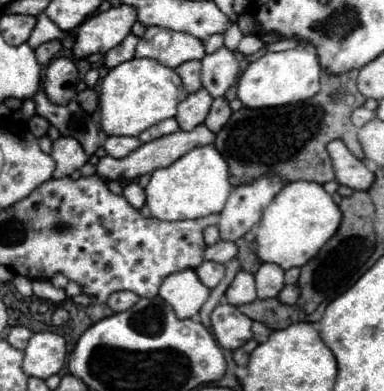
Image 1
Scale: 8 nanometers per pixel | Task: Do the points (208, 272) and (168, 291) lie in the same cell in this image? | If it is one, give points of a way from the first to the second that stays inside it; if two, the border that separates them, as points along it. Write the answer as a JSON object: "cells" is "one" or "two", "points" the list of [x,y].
{"cells":"two","points":[[195,271],[197,273],[197,276],[199,277],[199,280],[205,286],[207,286],[208,289],[211,289]]}

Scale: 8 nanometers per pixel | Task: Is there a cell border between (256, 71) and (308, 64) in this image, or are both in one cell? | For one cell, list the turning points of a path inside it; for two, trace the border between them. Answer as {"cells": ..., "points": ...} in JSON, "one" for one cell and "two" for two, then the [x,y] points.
{"cells":"one","points":[[281,77]]}

